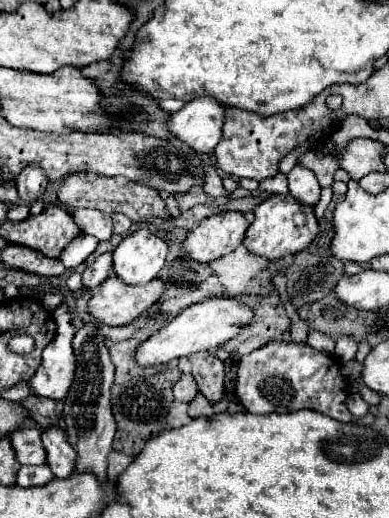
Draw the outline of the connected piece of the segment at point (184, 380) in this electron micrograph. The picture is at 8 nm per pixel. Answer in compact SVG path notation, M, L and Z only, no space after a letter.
M183 373L179 377L179 381L173 385L173 395L175 395L175 399L179 399L183 403L189 403L197 395L197 385L195 385L193 375Z

